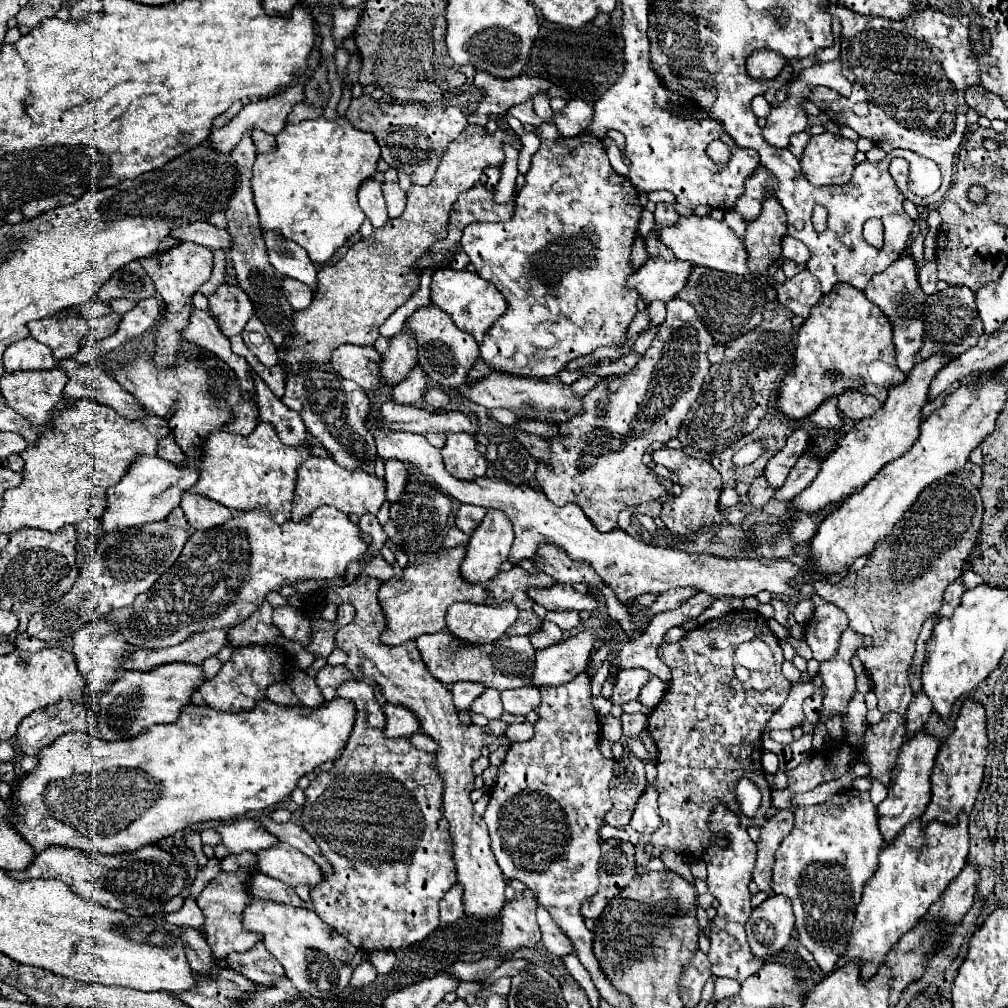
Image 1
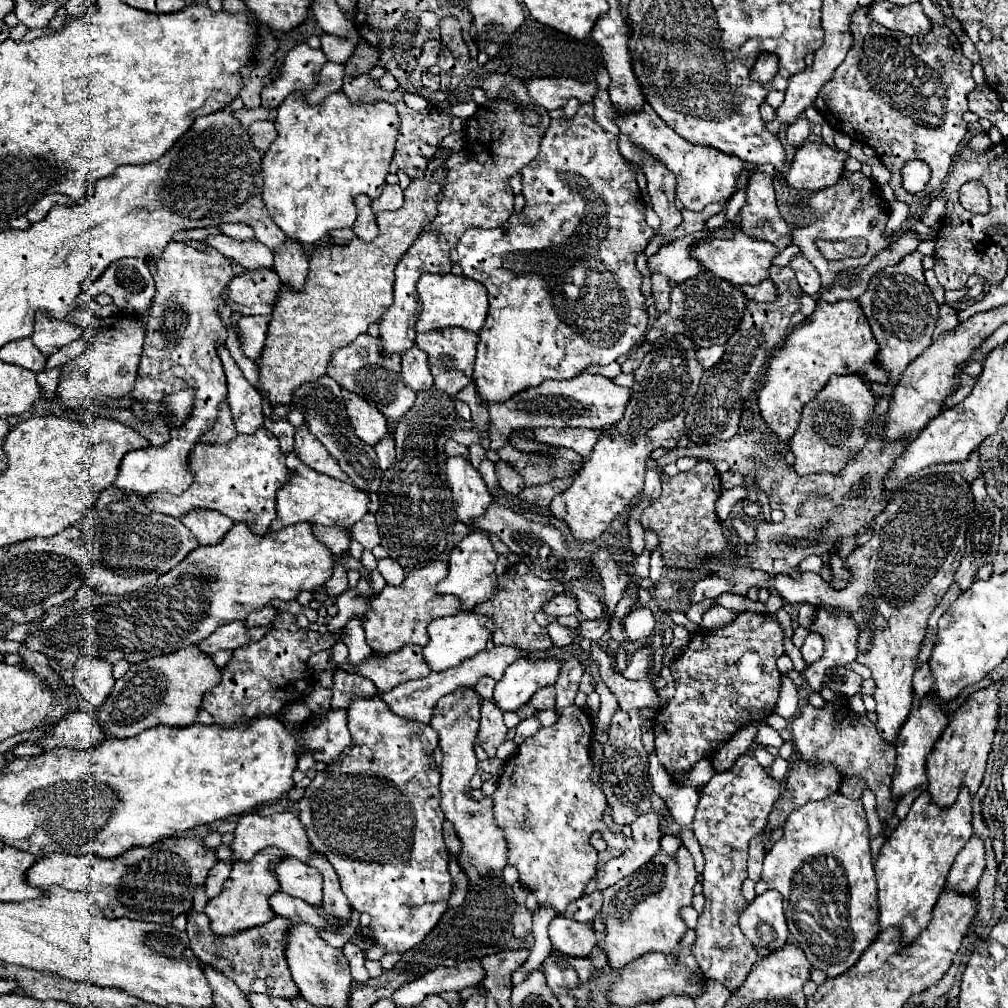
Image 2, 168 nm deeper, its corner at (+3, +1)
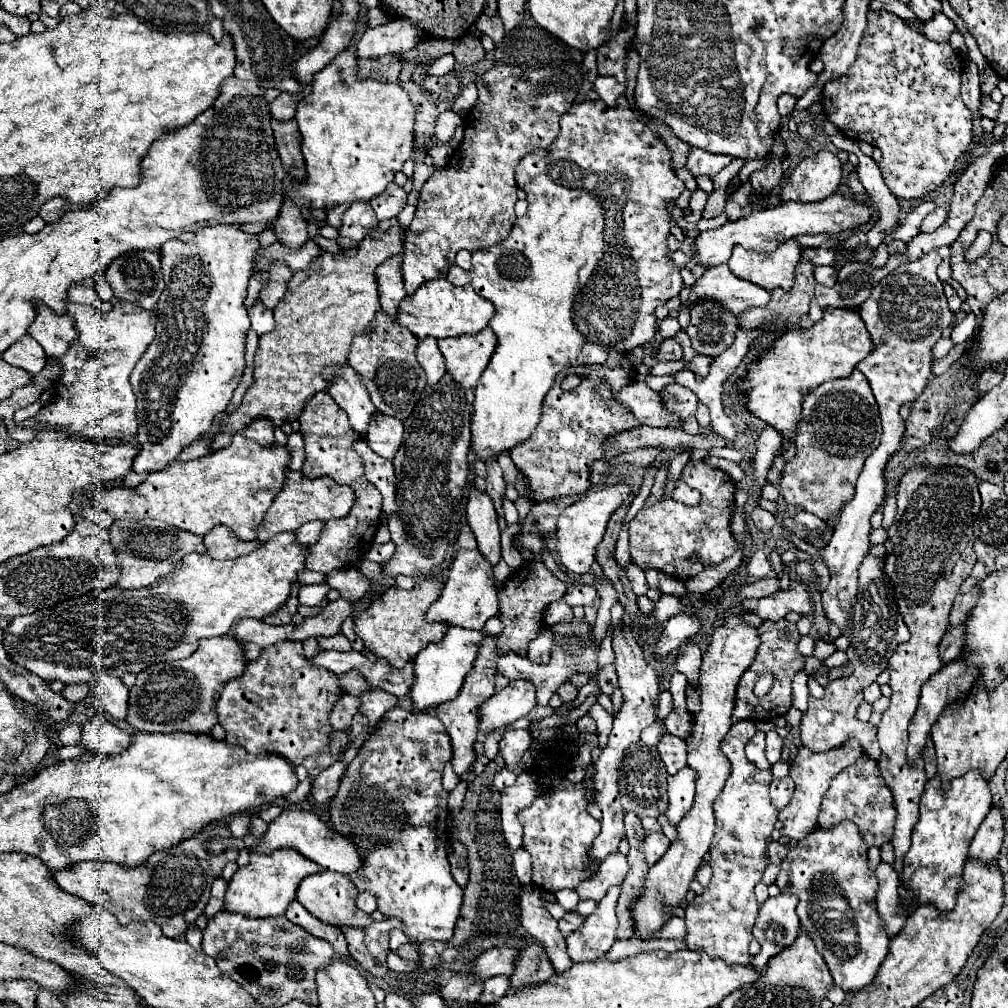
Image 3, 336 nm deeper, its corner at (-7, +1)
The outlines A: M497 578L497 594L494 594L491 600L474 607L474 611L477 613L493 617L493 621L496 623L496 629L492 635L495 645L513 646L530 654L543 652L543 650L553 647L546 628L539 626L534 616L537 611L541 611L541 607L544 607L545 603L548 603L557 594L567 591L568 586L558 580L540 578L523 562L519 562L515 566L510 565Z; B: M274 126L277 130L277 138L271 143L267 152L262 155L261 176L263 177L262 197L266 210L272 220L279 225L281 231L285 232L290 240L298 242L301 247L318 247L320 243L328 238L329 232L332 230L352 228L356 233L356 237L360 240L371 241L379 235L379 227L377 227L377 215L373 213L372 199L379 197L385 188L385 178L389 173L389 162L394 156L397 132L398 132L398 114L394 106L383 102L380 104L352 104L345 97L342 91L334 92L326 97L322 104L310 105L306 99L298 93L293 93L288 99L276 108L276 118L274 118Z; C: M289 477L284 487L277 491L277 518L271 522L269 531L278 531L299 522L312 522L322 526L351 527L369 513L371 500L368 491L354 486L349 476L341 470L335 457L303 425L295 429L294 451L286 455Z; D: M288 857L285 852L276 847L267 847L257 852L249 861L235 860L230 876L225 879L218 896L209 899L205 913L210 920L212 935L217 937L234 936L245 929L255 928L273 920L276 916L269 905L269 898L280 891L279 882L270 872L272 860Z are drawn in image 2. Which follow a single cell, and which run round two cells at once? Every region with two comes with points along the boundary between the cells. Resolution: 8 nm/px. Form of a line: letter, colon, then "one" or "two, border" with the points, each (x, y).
A: one
B: two, border (371, 199), (365, 194), (357, 195), (353, 199), (356, 207), (356, 219), (352, 226)
C: two, border (294, 451), (303, 462), (314, 469), (337, 479), (348, 480), (351, 483)
D: one

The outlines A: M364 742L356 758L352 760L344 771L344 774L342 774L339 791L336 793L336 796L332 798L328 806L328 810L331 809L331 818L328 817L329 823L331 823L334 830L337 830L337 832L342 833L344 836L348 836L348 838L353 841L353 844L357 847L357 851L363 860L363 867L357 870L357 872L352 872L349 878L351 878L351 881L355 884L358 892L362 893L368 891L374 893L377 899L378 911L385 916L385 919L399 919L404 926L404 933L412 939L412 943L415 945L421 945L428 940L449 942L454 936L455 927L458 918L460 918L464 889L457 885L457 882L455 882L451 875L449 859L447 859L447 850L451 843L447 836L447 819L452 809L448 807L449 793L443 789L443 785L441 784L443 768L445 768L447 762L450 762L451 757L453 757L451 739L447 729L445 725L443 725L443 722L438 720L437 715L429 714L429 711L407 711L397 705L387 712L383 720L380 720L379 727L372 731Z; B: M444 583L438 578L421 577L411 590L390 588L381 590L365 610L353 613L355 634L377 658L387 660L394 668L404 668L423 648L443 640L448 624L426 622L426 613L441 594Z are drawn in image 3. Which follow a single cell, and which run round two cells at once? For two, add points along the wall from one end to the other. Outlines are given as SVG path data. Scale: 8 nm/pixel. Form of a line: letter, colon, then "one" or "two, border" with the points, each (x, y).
A: one
B: one

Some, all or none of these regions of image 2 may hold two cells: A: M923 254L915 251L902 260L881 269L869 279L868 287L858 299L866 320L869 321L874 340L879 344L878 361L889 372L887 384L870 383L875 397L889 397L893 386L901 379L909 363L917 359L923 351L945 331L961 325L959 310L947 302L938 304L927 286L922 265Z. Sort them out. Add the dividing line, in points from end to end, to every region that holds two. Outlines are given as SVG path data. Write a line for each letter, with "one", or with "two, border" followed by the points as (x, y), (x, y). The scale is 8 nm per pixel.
A: two, border (939, 305), (931, 334), (932, 340)

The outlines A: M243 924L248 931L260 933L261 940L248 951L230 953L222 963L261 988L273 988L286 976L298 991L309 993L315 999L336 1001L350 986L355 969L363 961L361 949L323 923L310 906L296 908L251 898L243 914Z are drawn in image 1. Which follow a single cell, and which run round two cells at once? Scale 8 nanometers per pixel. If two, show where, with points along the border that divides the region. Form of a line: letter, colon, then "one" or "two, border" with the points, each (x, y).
A: two, border (261, 940), (283, 967), (285, 975)

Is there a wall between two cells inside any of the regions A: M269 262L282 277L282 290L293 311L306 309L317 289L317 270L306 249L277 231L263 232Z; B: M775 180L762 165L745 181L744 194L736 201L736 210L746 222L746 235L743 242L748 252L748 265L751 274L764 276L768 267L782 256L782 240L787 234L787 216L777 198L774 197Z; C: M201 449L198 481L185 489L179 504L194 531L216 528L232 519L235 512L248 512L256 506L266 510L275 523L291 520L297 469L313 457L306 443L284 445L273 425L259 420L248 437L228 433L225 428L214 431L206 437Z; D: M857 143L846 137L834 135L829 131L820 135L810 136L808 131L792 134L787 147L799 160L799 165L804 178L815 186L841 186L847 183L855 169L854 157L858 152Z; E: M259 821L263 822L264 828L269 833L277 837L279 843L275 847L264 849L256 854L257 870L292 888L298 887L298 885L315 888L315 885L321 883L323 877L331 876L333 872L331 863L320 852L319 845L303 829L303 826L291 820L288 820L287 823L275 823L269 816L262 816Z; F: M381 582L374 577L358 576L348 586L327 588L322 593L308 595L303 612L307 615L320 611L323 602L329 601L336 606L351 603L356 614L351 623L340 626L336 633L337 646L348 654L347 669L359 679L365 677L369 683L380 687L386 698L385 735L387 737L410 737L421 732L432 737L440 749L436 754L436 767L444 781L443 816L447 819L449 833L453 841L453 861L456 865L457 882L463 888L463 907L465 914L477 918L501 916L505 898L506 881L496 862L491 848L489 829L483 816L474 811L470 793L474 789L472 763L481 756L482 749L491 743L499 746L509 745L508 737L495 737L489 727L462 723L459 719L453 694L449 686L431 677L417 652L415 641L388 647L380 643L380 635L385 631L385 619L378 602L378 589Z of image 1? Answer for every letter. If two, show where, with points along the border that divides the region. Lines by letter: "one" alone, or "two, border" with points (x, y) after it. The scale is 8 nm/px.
A: two, border (282, 277), (284, 275), (291, 276), (304, 282), (315, 291)
B: two, border (773, 195), (769, 193), (763, 198), (760, 212), (747, 224)
C: two, border (185, 492), (205, 496), (235, 511)
D: two, border (810, 136), (803, 148), (800, 159)
E: two, border (279, 842), (287, 842), (293, 848), (300, 850), (325, 875)
F: two, border (387, 703), (391, 702), (406, 706), (419, 721), (419, 730)

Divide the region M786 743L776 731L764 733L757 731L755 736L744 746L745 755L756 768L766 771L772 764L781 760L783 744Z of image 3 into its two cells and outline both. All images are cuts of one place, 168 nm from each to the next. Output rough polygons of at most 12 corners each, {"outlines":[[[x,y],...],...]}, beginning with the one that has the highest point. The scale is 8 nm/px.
{"outlines":[[[757,731],[744,746],[745,755],[756,768],[766,771],[766,733]],[[776,731],[766,733],[766,758],[771,764],[781,760],[786,743]]]}

